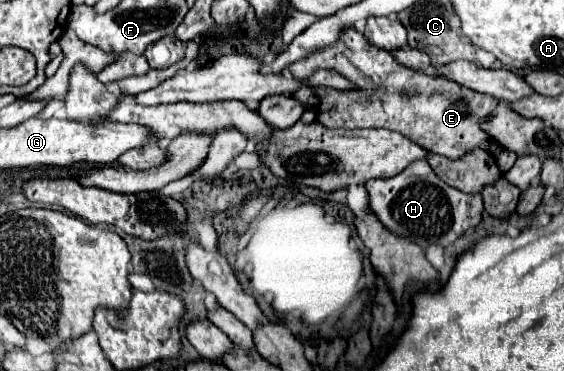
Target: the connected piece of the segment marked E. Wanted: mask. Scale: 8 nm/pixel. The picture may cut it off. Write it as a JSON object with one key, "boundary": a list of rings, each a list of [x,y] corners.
{"boundary":[[[354,28],[346,30],[336,46],[328,46],[328,50],[320,50],[320,54],[312,54],[312,58],[290,68],[292,76],[298,80],[308,80],[316,70],[338,72],[358,86],[352,90],[310,86],[320,98],[316,120],[326,128],[396,130],[422,148],[452,160],[462,158],[474,148],[488,150],[488,134],[482,130],[482,120],[494,112],[498,104],[496,98],[474,92],[450,78],[406,70],[390,52],[376,50],[376,46],[366,42],[366,38]]]}

